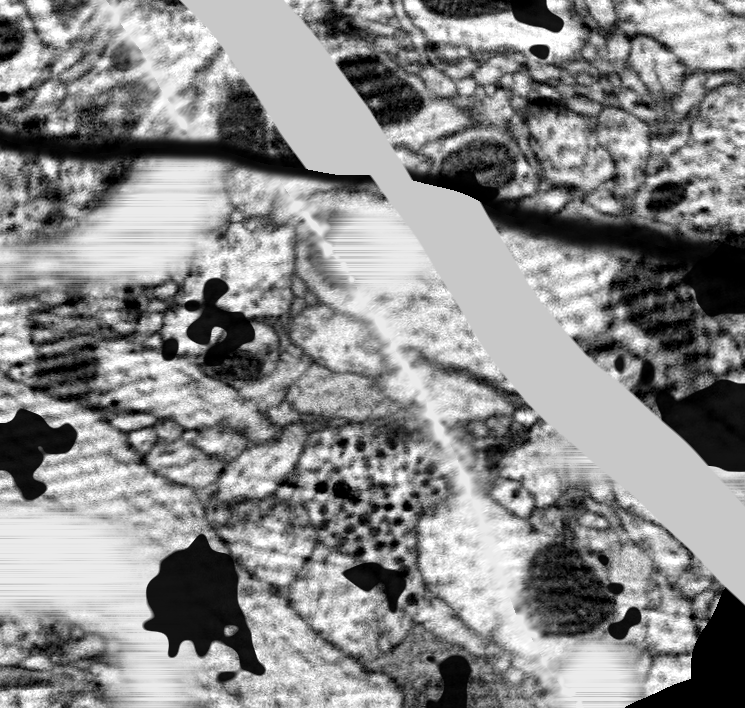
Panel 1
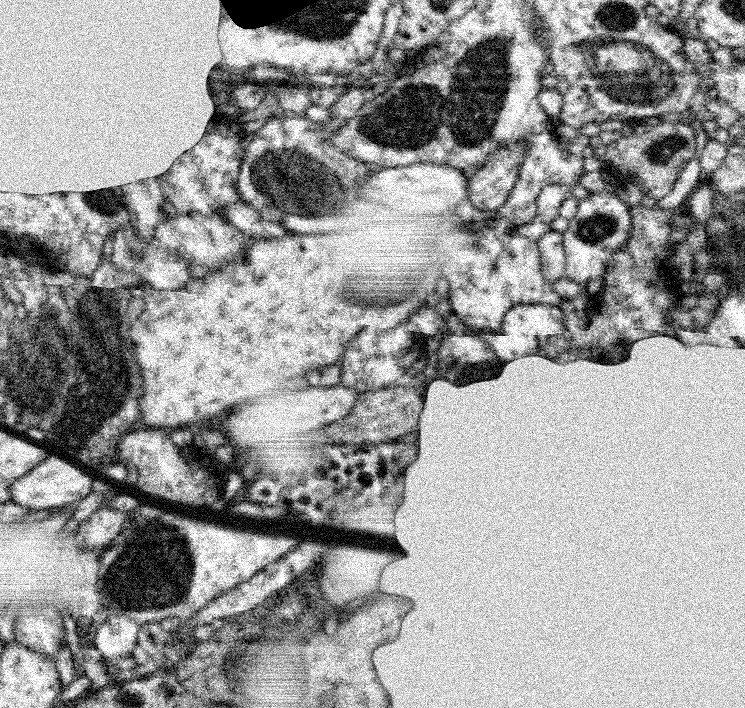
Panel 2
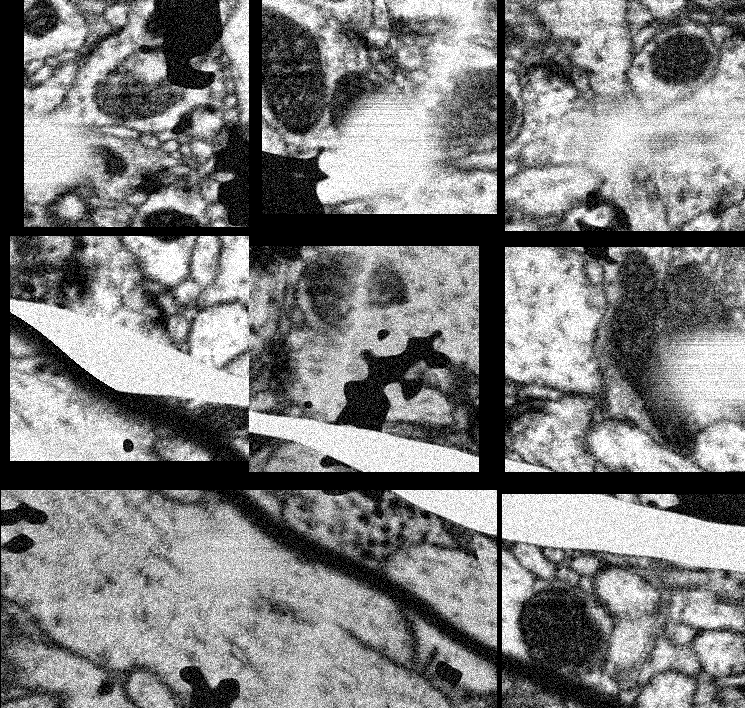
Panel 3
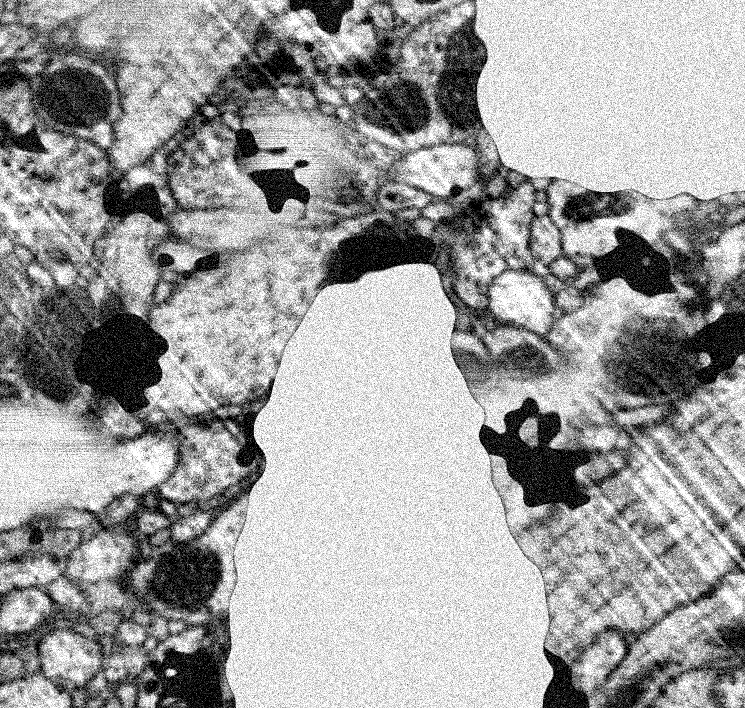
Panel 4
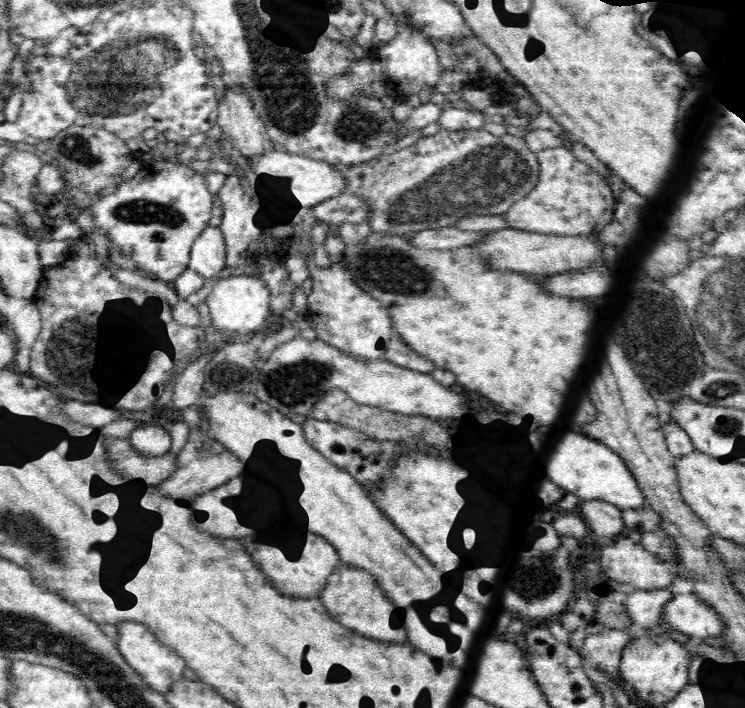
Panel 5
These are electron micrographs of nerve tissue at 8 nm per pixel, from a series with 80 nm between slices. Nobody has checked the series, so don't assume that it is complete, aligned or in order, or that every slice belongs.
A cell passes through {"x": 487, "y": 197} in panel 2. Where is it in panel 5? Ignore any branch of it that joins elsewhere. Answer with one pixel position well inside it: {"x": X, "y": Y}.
{"x": 242, "y": 127}

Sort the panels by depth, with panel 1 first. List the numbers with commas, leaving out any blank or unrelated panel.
1, 2, 3, 4, 5

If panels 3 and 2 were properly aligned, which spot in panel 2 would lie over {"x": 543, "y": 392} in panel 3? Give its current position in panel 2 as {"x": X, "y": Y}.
{"x": 185, "y": 436}

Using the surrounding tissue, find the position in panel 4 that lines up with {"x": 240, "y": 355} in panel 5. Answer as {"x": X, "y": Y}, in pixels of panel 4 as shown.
{"x": 516, "y": 345}

